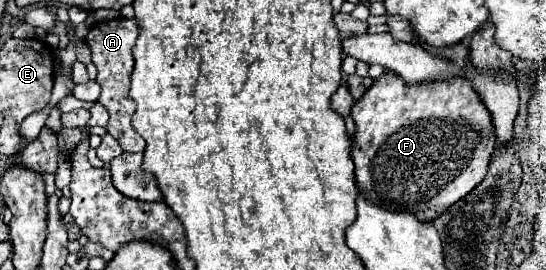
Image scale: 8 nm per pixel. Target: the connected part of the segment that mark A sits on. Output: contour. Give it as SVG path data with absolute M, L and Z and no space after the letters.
M115 18L111 22L99 22L91 28L91 32L87 34L87 44L91 48L93 54L93 64L97 66L97 82L101 84L101 96L99 96L99 104L103 104L109 112L109 126L107 132L119 142L119 146L125 152L143 152L145 150L145 140L133 130L131 126L131 116L135 112L135 104L129 98L129 88L131 88L131 72L133 72L133 46L137 42L139 36L139 28L135 24L135 20L127 20L127 18Z

